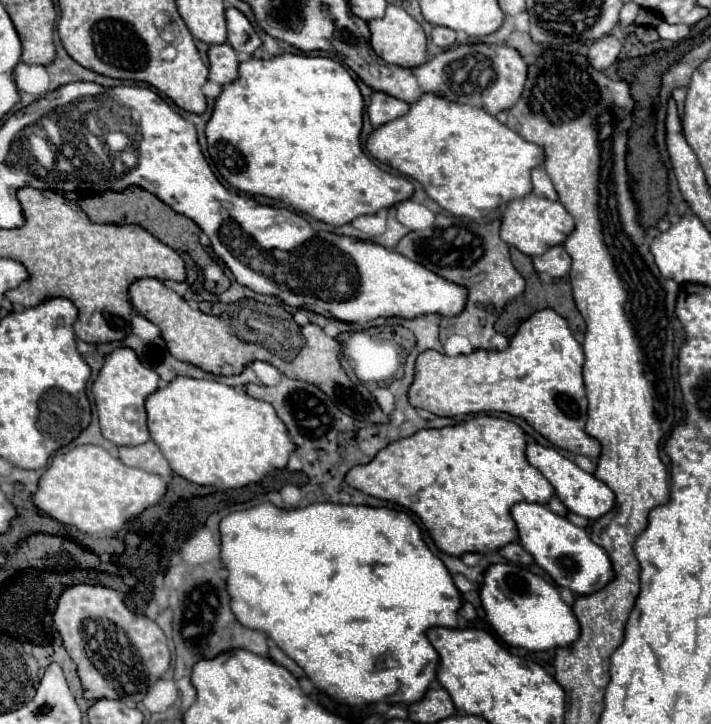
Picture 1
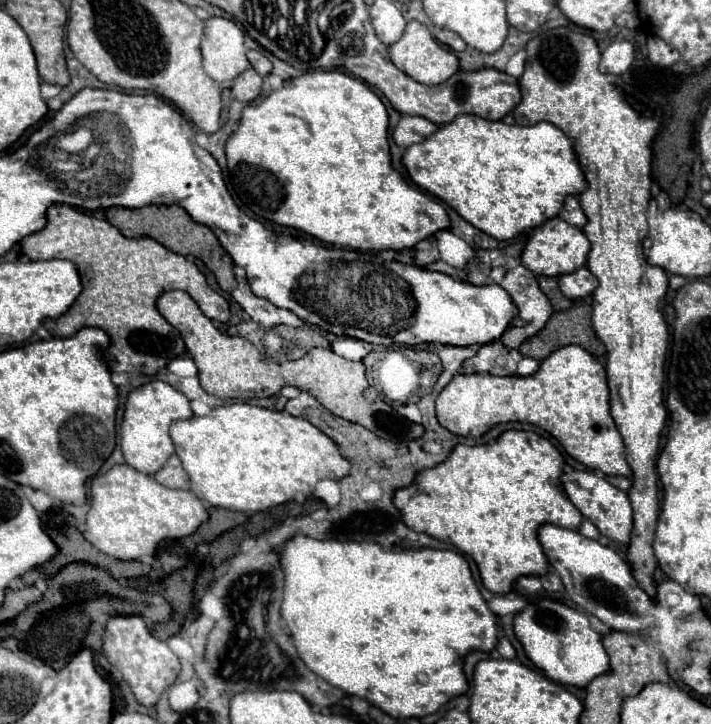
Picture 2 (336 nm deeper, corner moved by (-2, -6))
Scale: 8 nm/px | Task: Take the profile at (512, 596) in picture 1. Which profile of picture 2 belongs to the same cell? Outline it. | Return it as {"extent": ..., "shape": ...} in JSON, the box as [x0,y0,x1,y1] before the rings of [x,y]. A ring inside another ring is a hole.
{"extent":[513,600,609,689],"shape":[[[541,600],[521,610],[515,616],[513,628],[529,660],[553,682],[583,689],[595,676],[609,670],[609,656],[601,644],[601,636],[591,630],[587,614],[579,610],[553,600]]]}

